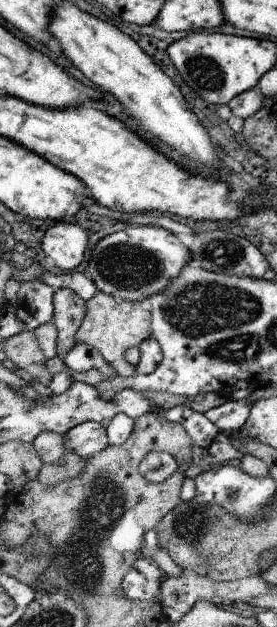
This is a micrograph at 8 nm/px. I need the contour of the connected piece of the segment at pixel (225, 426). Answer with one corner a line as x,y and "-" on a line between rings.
230,398
222,406
207,410
204,416
219,431
239,432
247,421
252,404
248,399
235,401

